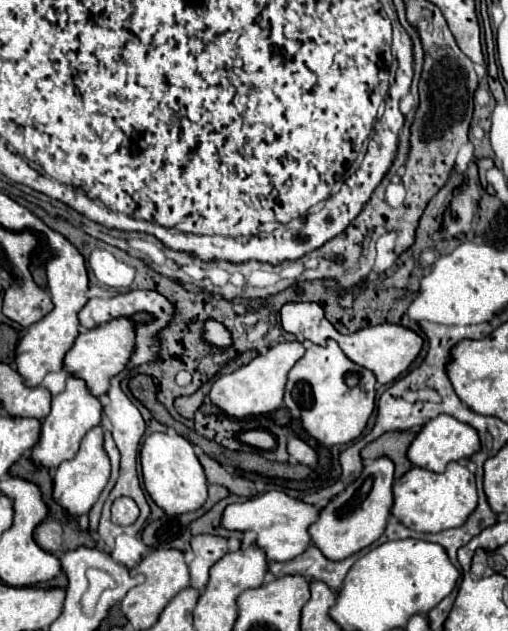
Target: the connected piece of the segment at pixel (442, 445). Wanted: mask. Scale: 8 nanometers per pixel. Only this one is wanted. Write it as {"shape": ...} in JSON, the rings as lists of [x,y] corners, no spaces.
{"shape":[[[440,414],[434,420],[428,420],[420,432],[416,434],[416,438],[412,440],[410,448],[408,448],[408,460],[412,462],[412,466],[420,466],[432,472],[444,472],[446,464],[452,460],[468,460],[472,454],[476,454],[480,450],[480,438],[476,434],[476,430],[448,414]]]}

